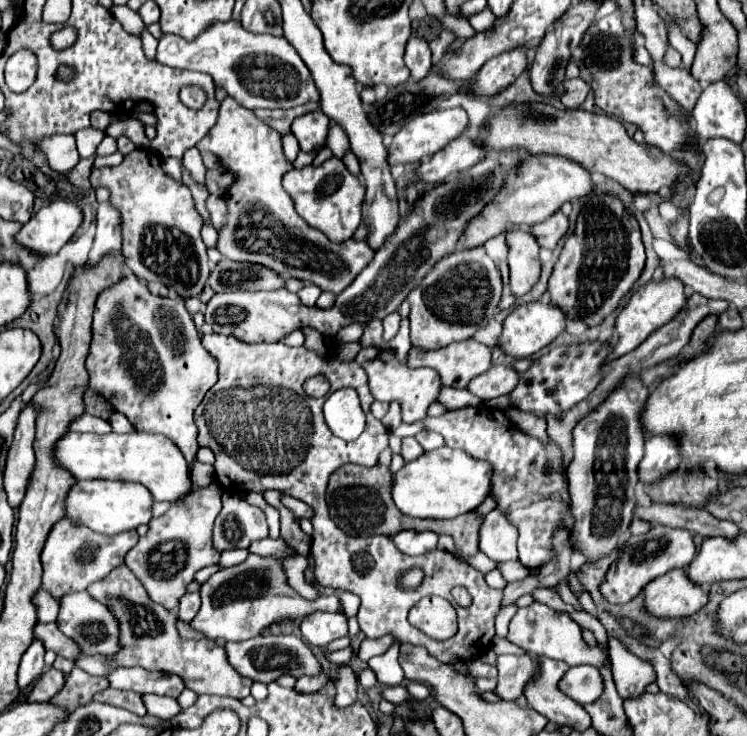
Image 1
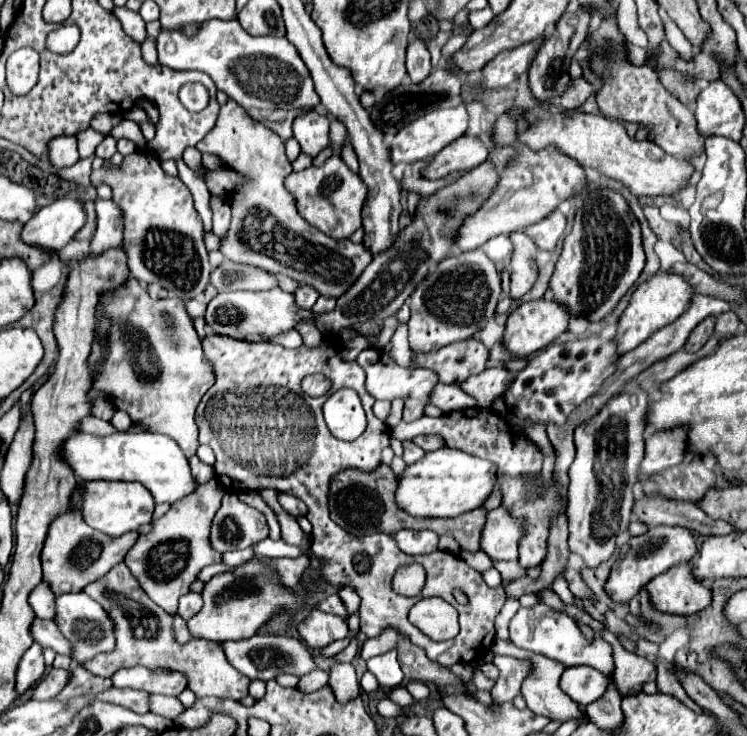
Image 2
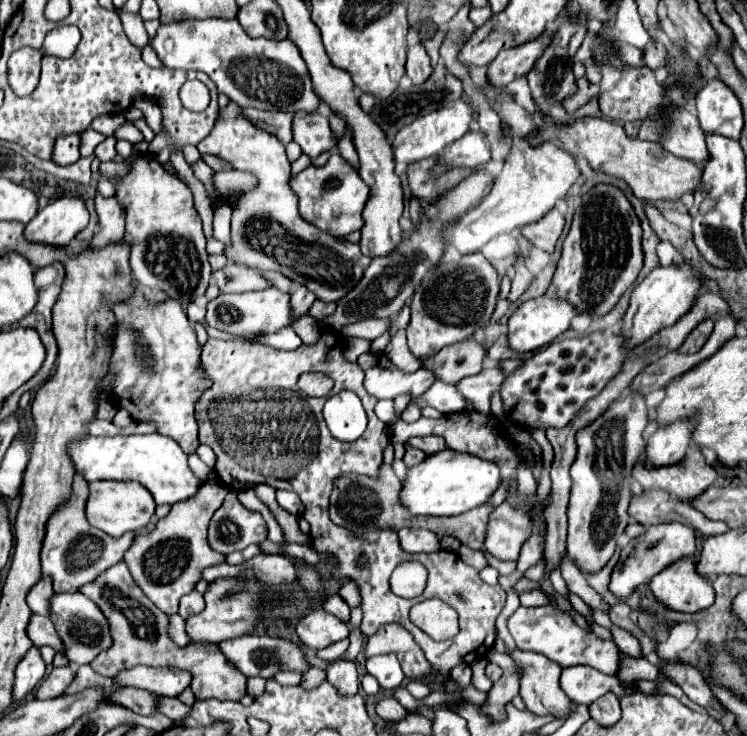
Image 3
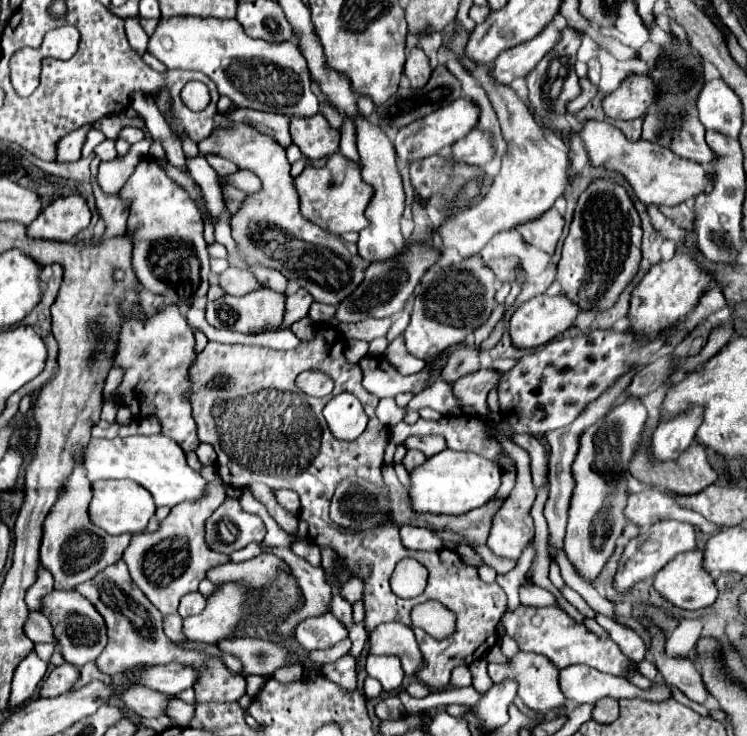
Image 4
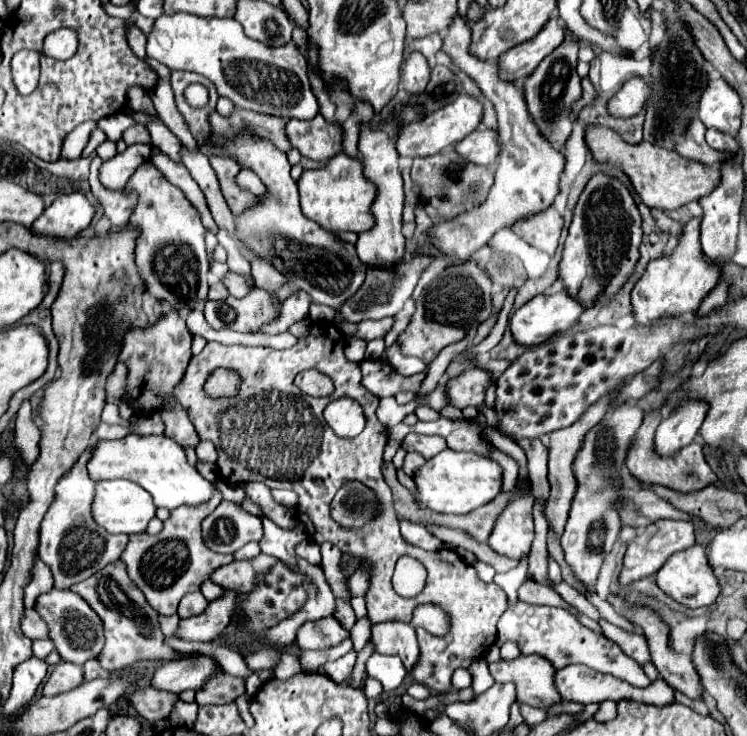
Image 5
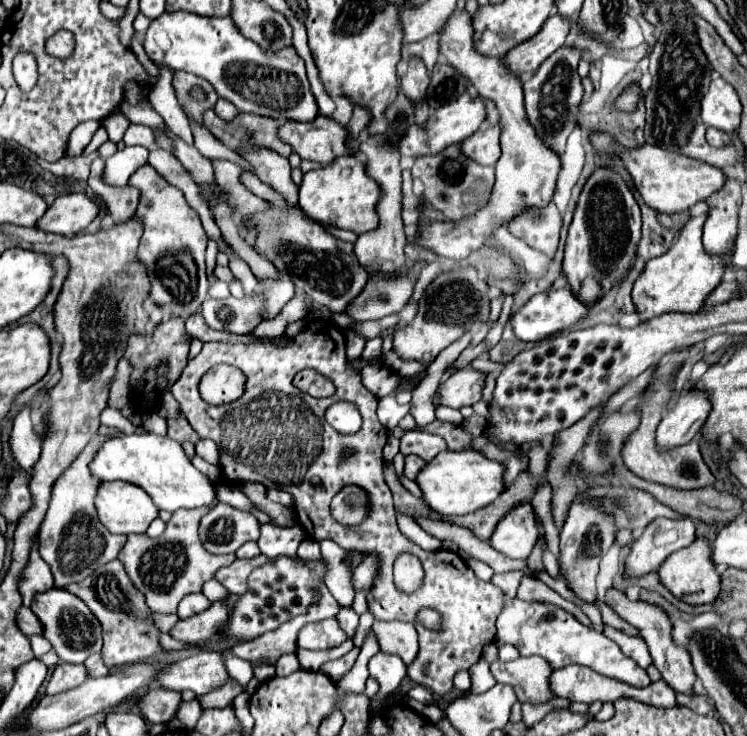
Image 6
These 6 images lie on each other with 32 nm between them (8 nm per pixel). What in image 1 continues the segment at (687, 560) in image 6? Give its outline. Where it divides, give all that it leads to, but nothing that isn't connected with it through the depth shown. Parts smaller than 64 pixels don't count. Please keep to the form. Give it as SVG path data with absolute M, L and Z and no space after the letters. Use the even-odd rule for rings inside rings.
M672 570L652 580L642 594L644 610L654 618L686 618L708 602L706 590L692 584L686 570Z

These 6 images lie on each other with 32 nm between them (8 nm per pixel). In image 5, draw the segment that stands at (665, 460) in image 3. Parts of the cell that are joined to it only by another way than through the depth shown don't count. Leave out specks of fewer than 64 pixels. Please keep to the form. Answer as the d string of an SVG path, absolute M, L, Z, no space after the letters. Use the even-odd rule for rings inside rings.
M690 400L684 402L676 412L670 412L662 418L660 426L656 428L654 448L658 456L674 456L682 446L694 442L698 428L704 422L708 406L702 402Z

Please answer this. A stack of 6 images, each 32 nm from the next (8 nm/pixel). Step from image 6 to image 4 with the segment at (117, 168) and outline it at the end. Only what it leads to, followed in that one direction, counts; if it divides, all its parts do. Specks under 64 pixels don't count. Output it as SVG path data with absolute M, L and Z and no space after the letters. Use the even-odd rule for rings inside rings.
M142 140L142 142L132 144L126 156L118 156L116 160L102 162L100 172L98 172L98 184L102 192L116 194L122 188L124 180L132 174L134 166L142 160L142 156L148 156L148 148L150 148L150 142Z

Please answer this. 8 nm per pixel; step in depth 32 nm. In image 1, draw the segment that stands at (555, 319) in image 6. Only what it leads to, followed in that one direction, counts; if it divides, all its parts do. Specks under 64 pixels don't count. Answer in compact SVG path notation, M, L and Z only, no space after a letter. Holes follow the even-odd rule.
M530 302L530 304L522 304L518 308L514 308L514 312L508 314L508 318L504 320L504 328L502 334L496 340L496 348L500 348L502 352L506 352L508 356L514 358L528 358L536 352L540 352L542 348L546 348L566 326L566 316L564 312L560 312L560 308L546 304L546 302Z

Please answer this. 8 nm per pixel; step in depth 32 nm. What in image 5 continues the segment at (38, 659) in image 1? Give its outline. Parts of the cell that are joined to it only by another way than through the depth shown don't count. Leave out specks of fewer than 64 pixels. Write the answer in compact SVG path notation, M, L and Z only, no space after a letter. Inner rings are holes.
M30 656L30 660L24 660L14 670L12 692L2 708L4 716L16 714L20 708L24 708L32 700L32 696L36 694L36 688L46 676L46 670L48 670L48 664L44 660L38 660L36 656Z

